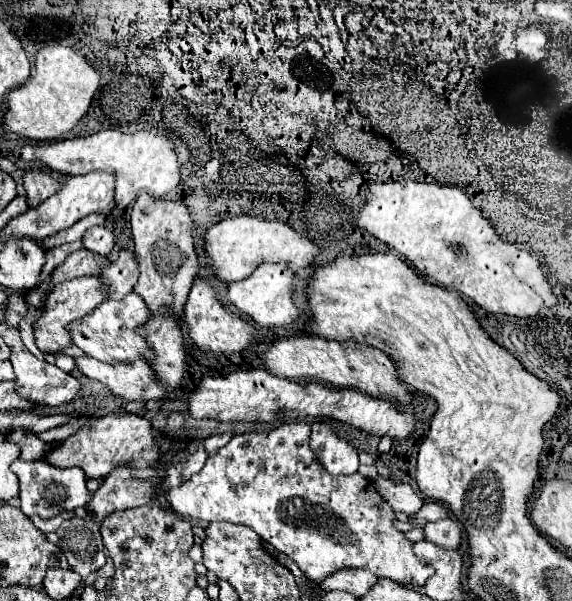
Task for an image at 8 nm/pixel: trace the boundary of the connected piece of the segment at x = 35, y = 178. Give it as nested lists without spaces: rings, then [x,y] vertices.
[[[29,171],[25,173],[25,191],[27,191],[27,203],[29,207],[41,205],[45,199],[55,195],[61,189],[61,183],[45,171]]]

